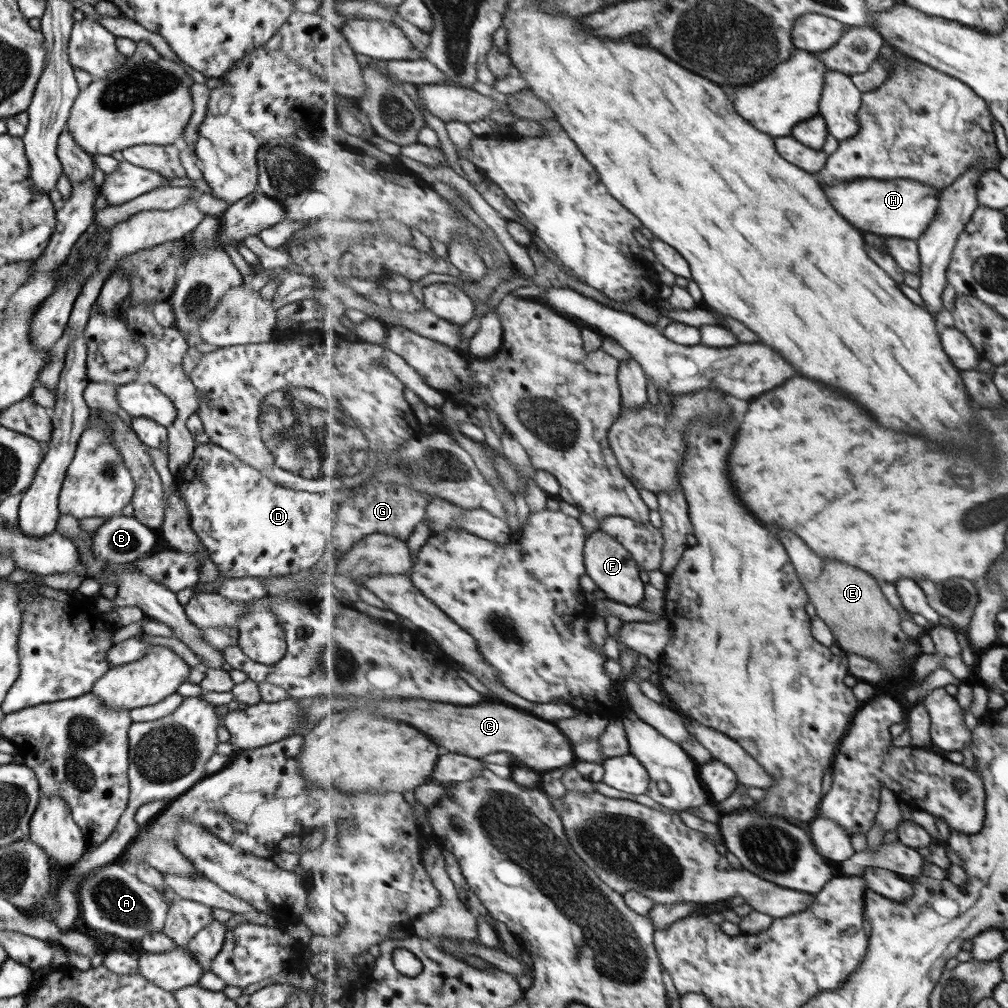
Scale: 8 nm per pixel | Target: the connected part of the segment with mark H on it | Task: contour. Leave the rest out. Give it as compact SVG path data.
M875 178L855 179L847 184L823 184L829 192L829 200L839 206L841 216L845 216L853 226L883 237L900 237L919 240L927 232L940 208L943 190L937 190L920 180Z

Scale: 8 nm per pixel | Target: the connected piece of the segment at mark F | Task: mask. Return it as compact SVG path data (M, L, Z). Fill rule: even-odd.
M597 529L586 540L584 563L586 574L596 583L599 590L610 600L625 604L629 607L639 607L645 599L645 582L641 580L640 565L633 558L624 544L621 544L609 533Z

